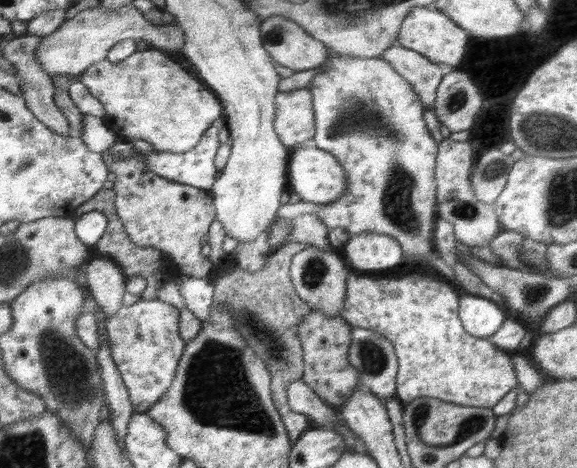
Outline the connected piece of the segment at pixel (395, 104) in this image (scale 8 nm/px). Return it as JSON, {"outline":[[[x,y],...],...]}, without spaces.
{"outline":[[[329,50],[325,63],[308,85],[312,93],[315,115],[315,145],[333,154],[345,170],[347,189],[330,203],[299,201],[281,205],[277,217],[290,220],[303,214],[319,216],[327,228],[343,227],[349,237],[365,232],[390,235],[402,246],[404,261],[430,267],[428,256],[438,253],[434,247],[435,220],[437,220],[437,189],[435,183],[436,155],[438,144],[429,135],[424,118],[424,109],[419,95],[411,83],[393,69],[393,66],[377,57],[345,56]]]}

